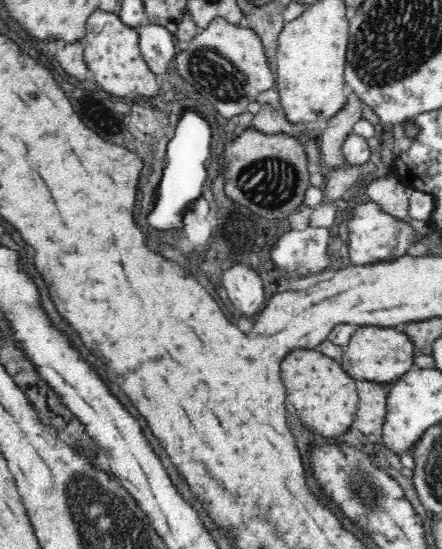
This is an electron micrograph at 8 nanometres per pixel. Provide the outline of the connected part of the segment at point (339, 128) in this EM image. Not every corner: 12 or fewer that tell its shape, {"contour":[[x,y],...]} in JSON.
{"contour":[[347,90],[344,107],[327,119],[319,147],[332,168],[348,163],[344,139],[362,119],[359,97]]}

